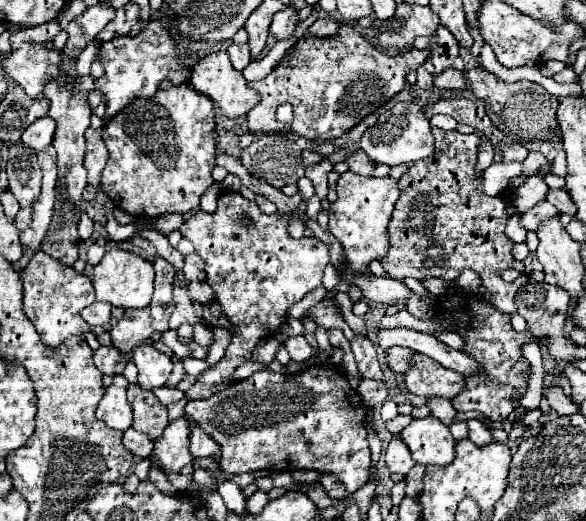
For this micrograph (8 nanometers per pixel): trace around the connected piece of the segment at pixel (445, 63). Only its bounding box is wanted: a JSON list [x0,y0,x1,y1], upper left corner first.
[414,26,460,74]

